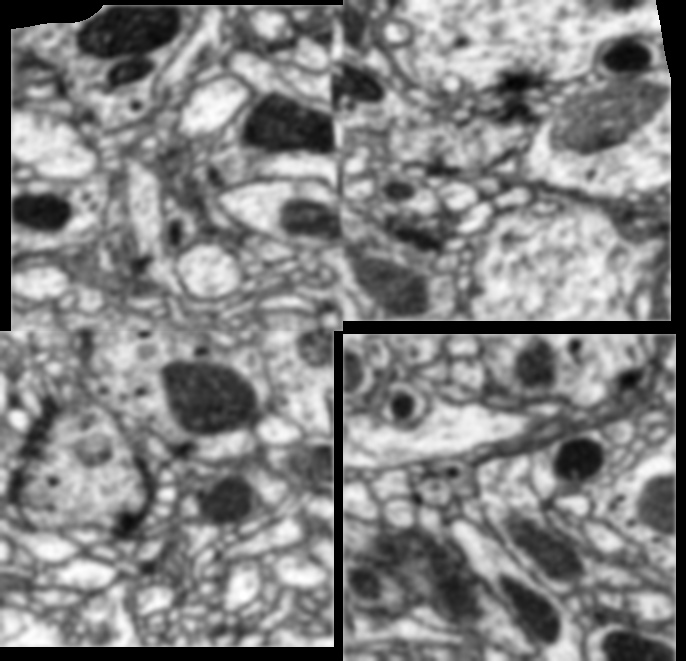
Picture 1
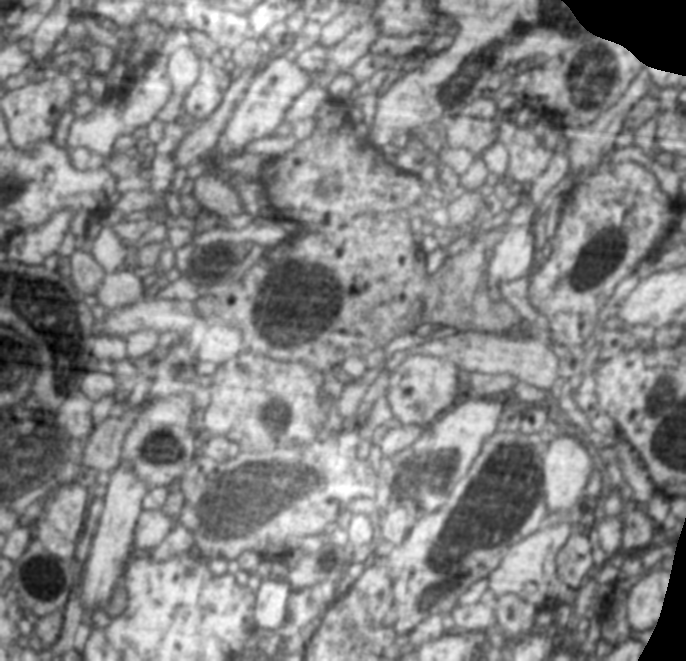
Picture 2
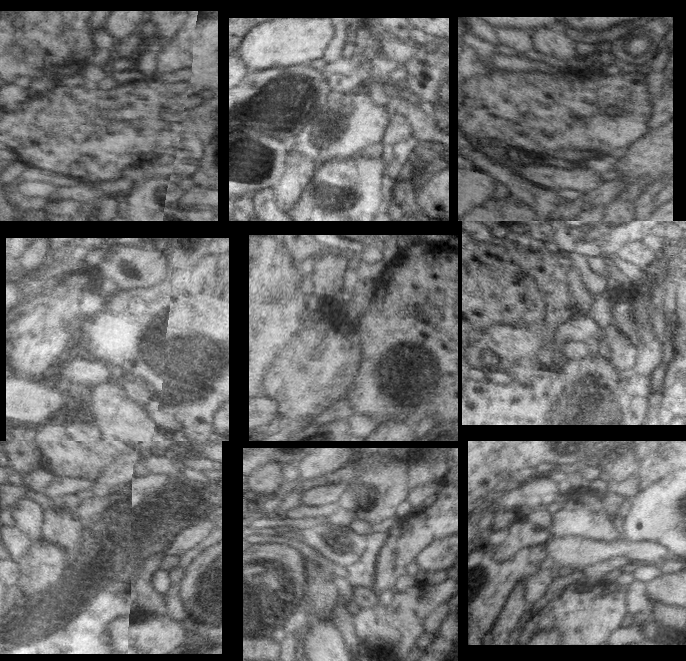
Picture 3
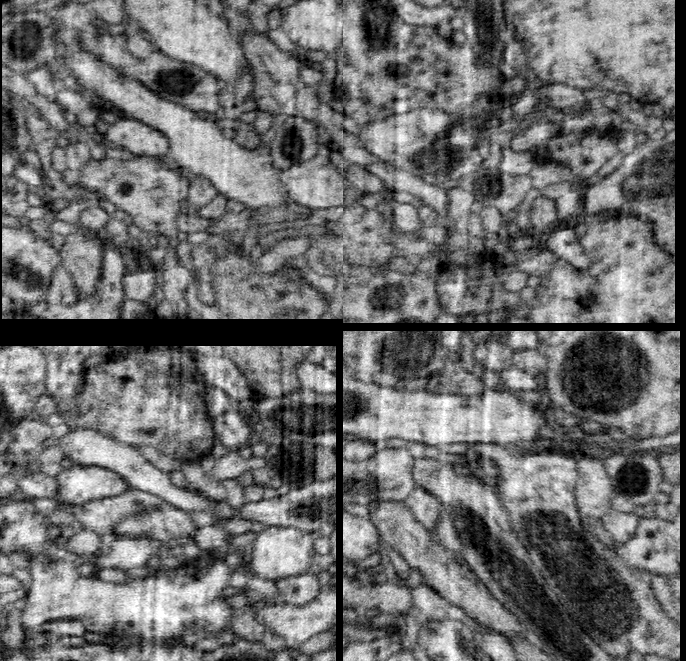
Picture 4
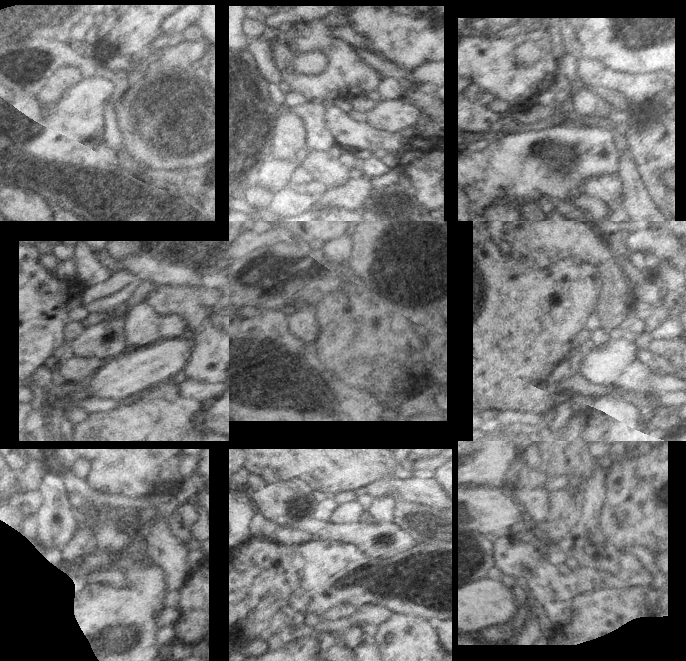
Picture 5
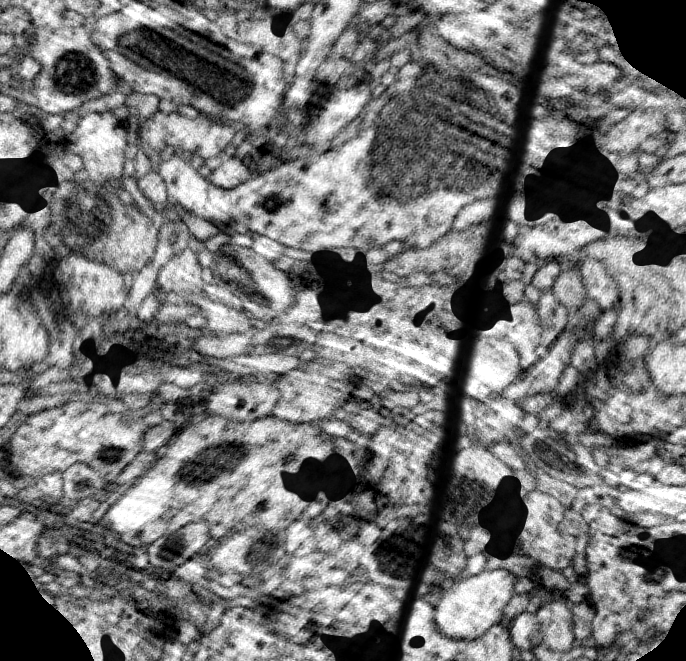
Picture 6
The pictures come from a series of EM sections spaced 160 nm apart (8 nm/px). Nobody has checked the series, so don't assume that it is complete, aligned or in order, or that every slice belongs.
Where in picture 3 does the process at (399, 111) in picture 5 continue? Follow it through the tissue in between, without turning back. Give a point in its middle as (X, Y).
(442, 555)

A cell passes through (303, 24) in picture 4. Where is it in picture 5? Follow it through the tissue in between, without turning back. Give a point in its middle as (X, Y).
(486, 600)

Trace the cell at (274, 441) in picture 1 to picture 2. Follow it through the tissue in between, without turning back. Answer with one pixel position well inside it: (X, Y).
(220, 344)

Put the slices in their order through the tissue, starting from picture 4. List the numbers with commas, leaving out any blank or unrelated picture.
4, 1, 2, 5, 3, 6

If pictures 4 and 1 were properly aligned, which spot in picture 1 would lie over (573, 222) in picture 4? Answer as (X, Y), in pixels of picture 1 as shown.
(487, 205)

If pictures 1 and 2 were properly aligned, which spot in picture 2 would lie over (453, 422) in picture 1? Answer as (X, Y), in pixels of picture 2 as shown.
(131, 490)

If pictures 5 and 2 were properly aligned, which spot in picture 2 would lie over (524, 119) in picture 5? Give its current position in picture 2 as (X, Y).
(226, 104)

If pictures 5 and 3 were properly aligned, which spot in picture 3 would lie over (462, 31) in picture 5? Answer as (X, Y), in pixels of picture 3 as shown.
(537, 582)

